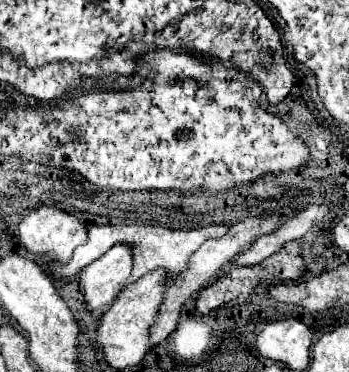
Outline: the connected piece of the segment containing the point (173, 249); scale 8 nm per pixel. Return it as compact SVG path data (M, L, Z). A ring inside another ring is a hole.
M101 225L101 227L91 227L87 231L87 243L79 245L73 251L73 257L67 265L49 265L51 273L61 279L61 277L75 277L85 265L93 263L95 259L99 259L105 251L109 251L113 245L123 243L131 247L133 253L133 273L129 277L129 283L139 279L141 275L153 271L153 269L165 269L165 279L171 281L179 275L181 269L185 269L185 263L189 261L189 255L193 251L197 251L197 247L201 247L201 243L205 243L211 237L221 237L225 235L229 227L225 225L209 225L209 227L201 227L201 229L191 229L191 231L171 231L171 229L163 229L163 227L151 227L151 225Z

